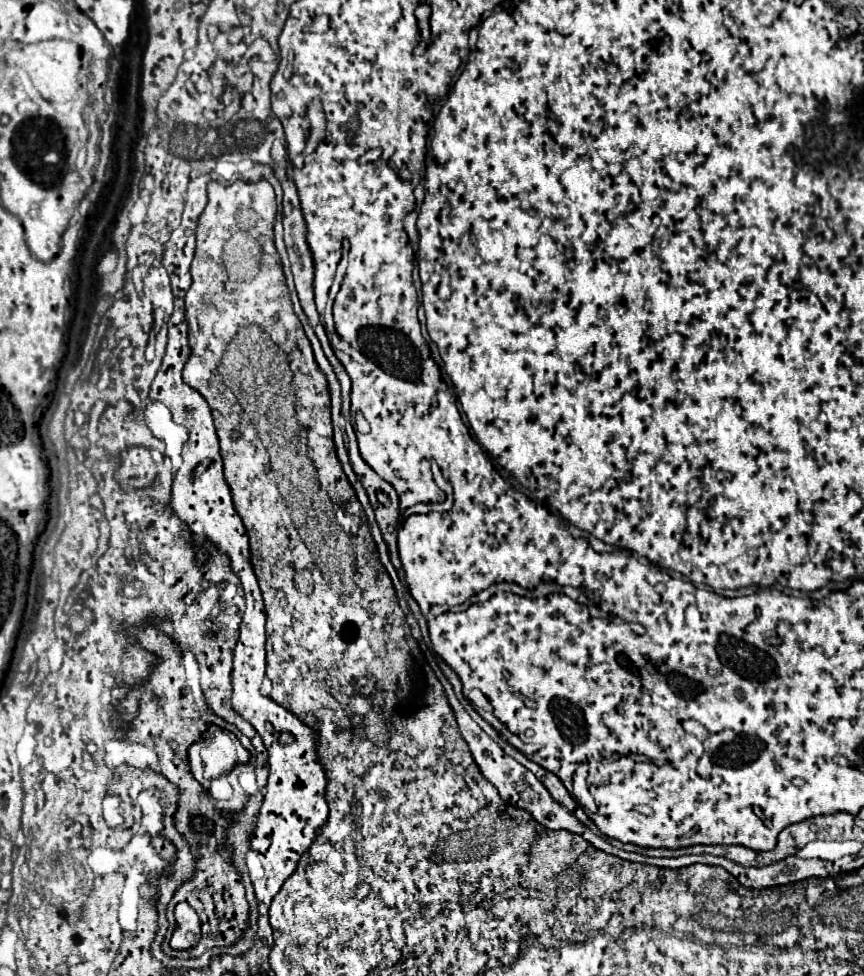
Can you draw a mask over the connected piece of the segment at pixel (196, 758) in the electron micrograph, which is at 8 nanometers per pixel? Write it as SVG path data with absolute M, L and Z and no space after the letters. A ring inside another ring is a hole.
M194 742L190 748L188 748L188 764L190 764L190 772L192 776L202 782L202 760L200 760L200 742Z

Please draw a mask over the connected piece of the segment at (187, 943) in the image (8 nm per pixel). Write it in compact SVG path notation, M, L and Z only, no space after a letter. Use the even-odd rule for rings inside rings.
M180 902L174 908L176 916L176 928L170 938L170 948L172 950L188 950L194 948L200 940L200 920L198 914L190 908L190 904Z

